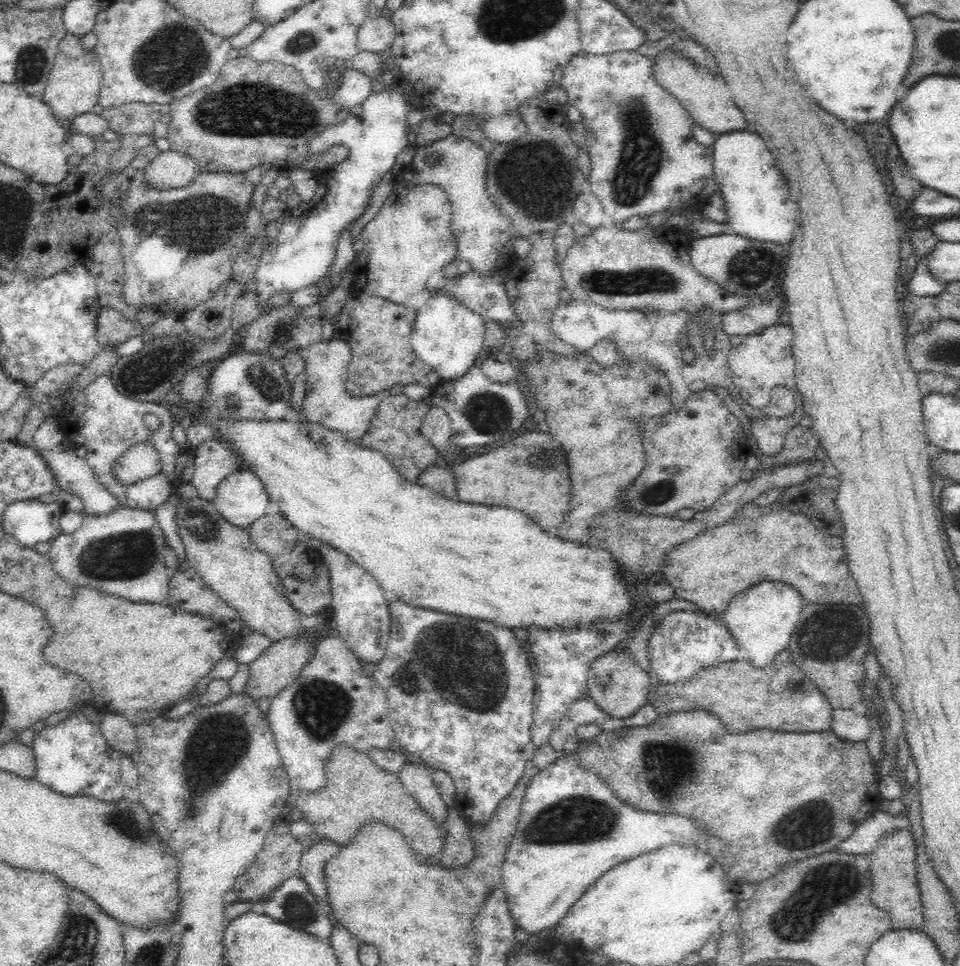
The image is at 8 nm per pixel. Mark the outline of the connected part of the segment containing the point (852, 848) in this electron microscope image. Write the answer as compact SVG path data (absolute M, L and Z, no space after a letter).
M905 808L897 815L877 809L863 820L844 842L830 851L848 855L870 855L877 847L882 835L909 829L910 821Z

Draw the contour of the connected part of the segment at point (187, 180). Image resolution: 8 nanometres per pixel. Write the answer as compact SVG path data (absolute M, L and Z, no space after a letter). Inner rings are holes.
M168 150L161 152L145 169L145 181L158 190L188 186L201 173L201 168L188 154Z

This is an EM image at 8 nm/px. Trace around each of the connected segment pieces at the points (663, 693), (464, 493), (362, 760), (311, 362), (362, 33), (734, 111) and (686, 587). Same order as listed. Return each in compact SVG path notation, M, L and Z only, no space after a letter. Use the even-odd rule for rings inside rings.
M789 648L779 652L771 665L764 669L752 668L748 659L742 656L736 661L725 662L701 670L690 681L671 685L662 683L656 688L650 704L654 706L658 717L672 714L672 712L708 710L724 722L724 726L730 734L742 734L742 732L756 730L756 728L770 728L770 730L780 730L780 732L786 733L827 731L831 728L834 710L820 689L811 680L808 680L808 675L804 674L804 671L796 664Z
M539 429L514 434L501 447L458 464L455 484L460 502L522 510L547 533L552 533L570 511L570 466L565 450L549 432Z
M338 746L332 751L325 773L326 782L321 791L300 793L293 803L293 808L300 810L313 826L315 837L344 846L364 825L380 821L402 833L423 863L436 862L443 850L446 830L406 792L397 773L380 769L366 753L350 746Z
M338 334L327 341L321 340L302 349L307 370L306 396L301 410L303 418L313 423L321 424L330 430L337 430L346 438L359 441L369 429L383 400L390 395L404 392L402 385L396 385L370 396L354 397L345 389L346 370L352 356L352 349L343 334Z
M391 18L368 19L358 30L357 47L362 52L378 53L391 50L396 41L396 27Z
M672 46L660 52L652 62L652 77L656 80L656 84L678 99L678 102L690 113L696 125L710 131L714 136L749 129L744 121L744 115L732 101L726 81L719 74L712 74L705 67L687 60L680 53L676 53Z
M775 501L766 508L759 508L756 504L746 504L743 508L738 510L738 514L734 515L728 522L722 523L722 526L716 526L716 528L710 528L710 530L704 530L700 532L696 538L692 538L690 542L684 542L683 545L675 546L670 553L667 554L665 563L663 564L662 573L666 577L670 586L674 589L675 598L685 600L694 603L699 609L708 614L724 614L730 606L733 598L738 594L744 592L747 588L750 588L752 584L758 584L762 581L778 581L783 582L786 585L792 586L796 589L800 596L806 600L806 602L812 602L812 604L826 604L826 603L843 603L846 605L858 605L864 607L863 598L860 596L860 591L856 586L856 581L850 575L848 571L848 561L844 557L844 542L843 537L836 538L836 536L828 536L824 531L820 531L820 528L815 525L809 516L802 513L792 513L788 508L785 508L782 504L777 504Z

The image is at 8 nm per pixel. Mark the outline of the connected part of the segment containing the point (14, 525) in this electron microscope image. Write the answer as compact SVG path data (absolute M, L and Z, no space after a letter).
M36 498L14 502L4 509L4 533L31 549L38 543L52 542L63 534L58 520L65 511L58 500L50 504Z

